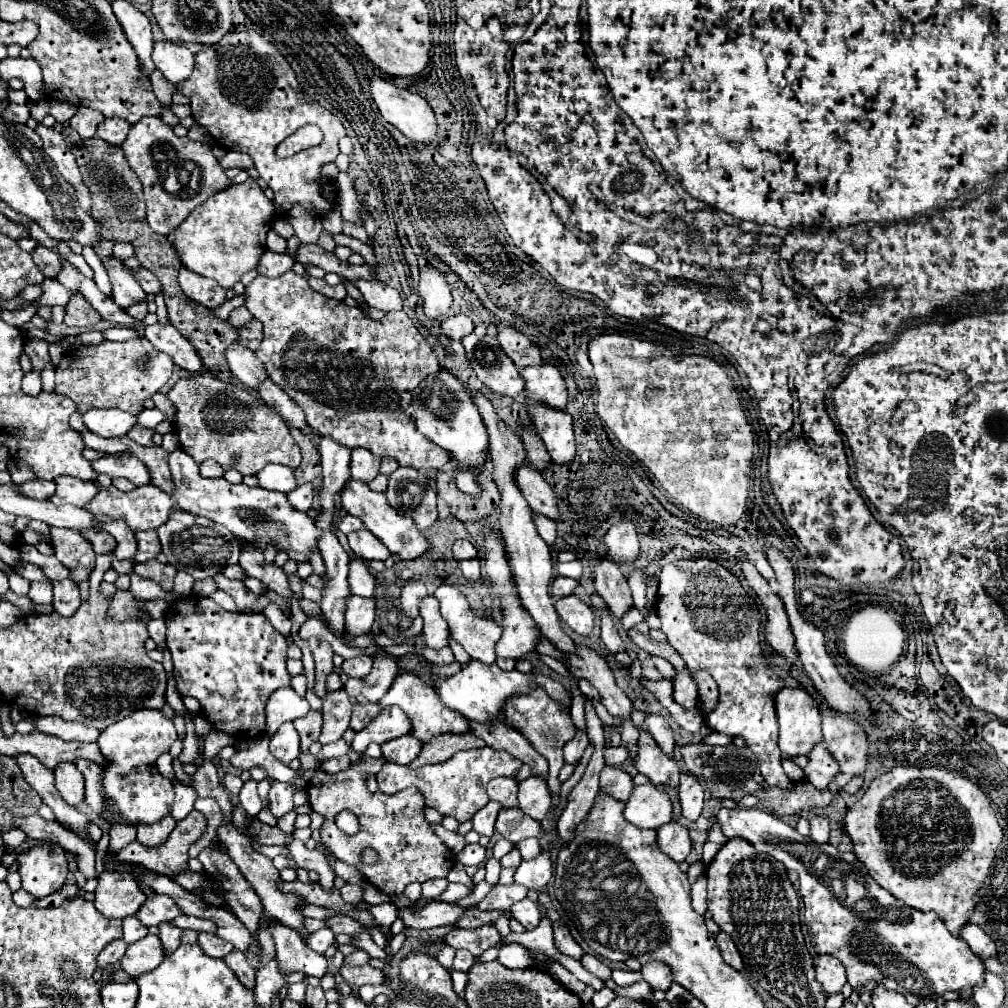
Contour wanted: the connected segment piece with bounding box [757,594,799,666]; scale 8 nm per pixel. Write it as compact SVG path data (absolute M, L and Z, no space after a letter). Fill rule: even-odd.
M757 594L759 602L765 606L765 640L767 644L783 656L791 666L797 664L799 656L795 650L795 636L791 632L783 602L775 594Z

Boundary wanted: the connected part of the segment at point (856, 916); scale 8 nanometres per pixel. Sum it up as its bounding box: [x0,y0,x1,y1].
[717,808,985,1006]

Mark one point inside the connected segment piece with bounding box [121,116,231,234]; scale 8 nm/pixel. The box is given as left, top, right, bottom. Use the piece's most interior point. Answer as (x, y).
(156, 155)

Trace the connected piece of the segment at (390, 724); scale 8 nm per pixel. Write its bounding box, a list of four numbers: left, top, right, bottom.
[351,708,411,754]

